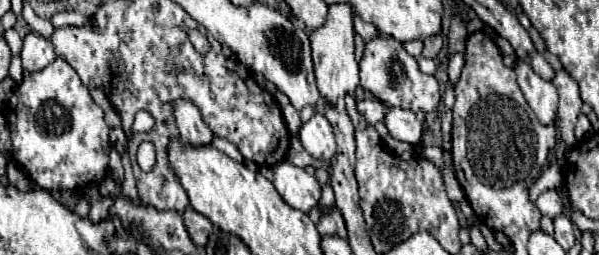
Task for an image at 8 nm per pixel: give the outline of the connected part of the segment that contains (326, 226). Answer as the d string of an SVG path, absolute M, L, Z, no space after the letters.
M333 210L329 214L323 214L319 224L317 224L317 230L323 234L323 236L339 236L339 238L347 238L347 228L345 228L345 220L341 216L339 210Z

